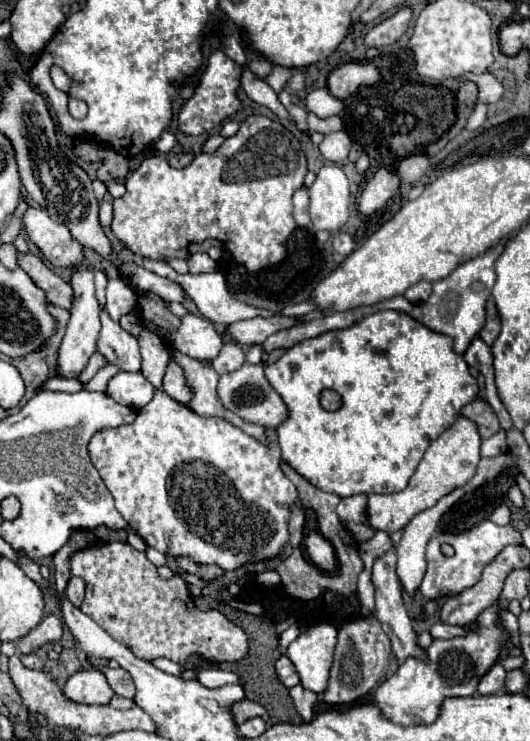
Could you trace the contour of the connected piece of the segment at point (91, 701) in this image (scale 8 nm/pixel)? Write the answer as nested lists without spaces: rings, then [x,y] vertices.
[[[99,669],[73,673],[63,691],[71,701],[85,705],[107,705],[115,695],[115,691],[107,683],[107,677]]]

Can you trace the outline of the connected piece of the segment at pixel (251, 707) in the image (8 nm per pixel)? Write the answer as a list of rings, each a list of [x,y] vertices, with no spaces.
[[[243,699],[239,703],[233,705],[233,715],[235,715],[235,721],[241,725],[241,721],[247,721],[249,717],[261,717],[265,721],[269,721],[269,713],[255,701],[249,701],[249,699]]]

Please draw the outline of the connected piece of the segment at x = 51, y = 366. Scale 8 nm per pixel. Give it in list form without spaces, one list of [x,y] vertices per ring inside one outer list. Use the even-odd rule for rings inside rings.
[[[49,303],[49,313],[57,321],[57,329],[55,329],[53,337],[49,337],[49,341],[45,341],[45,345],[41,345],[41,349],[37,349],[37,353],[29,353],[29,357],[9,359],[19,369],[21,377],[27,385],[25,397],[33,397],[49,377],[57,375],[57,351],[59,351],[61,337],[65,333],[65,325],[69,321],[69,311]]]

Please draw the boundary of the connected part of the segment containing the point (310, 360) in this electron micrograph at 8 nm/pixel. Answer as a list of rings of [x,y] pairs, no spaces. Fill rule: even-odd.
[[[379,311],[379,313],[373,313],[365,319],[361,319],[359,323],[355,323],[347,329],[329,331],[329,333],[319,335],[319,337],[301,341],[301,343],[293,345],[277,363],[267,365],[265,367],[265,377],[271,383],[271,387],[281,395],[281,399],[285,401],[285,405],[289,409],[287,421],[283,421],[277,427],[277,437],[279,437],[279,447],[283,451],[283,459],[297,473],[301,473],[309,483],[317,485],[319,489],[325,489],[325,493],[335,493],[339,497],[353,497],[353,495],[361,495],[361,493],[371,495],[371,493],[403,491],[409,485],[409,479],[415,473],[415,469],[417,469],[423,453],[431,445],[431,441],[435,441],[449,425],[453,425],[453,421],[459,417],[461,407],[467,405],[469,401],[473,401],[473,397],[477,397],[477,393],[479,393],[477,379],[469,375],[469,367],[467,367],[463,355],[453,351],[453,339],[449,335],[435,333],[435,331],[427,329],[425,325],[421,325],[419,321],[415,321],[413,317],[409,317],[407,313],[401,313],[401,311]],[[323,389],[333,389],[343,397],[343,407],[339,411],[329,413],[319,405],[319,395],[321,395]]]

